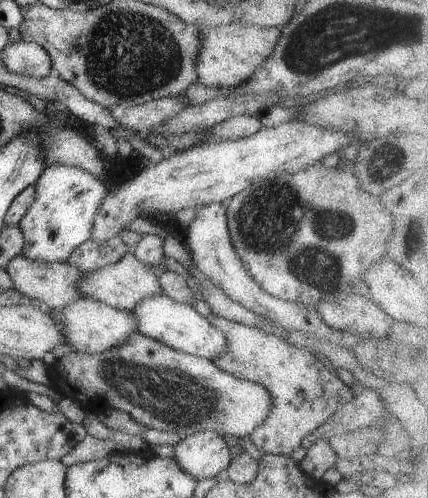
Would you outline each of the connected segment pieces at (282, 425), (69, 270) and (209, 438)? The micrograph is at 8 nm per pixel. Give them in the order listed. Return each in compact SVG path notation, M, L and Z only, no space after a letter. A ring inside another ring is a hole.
M210 313L207 319L225 334L227 340L227 349L216 355L213 363L220 370L239 379L261 384L270 393L270 412L262 424L254 427L249 434L262 454L290 455L307 434L353 397L351 387L326 369L312 352L258 327L245 325L216 313Z
M21 254L9 260L5 271L10 275L16 289L26 296L39 300L48 306L48 310L61 309L78 297L82 297L77 290L77 282L88 274L79 271L70 263L32 261L31 258Z
M198 431L174 445L179 467L198 481L225 475L233 458L229 444L216 431Z

